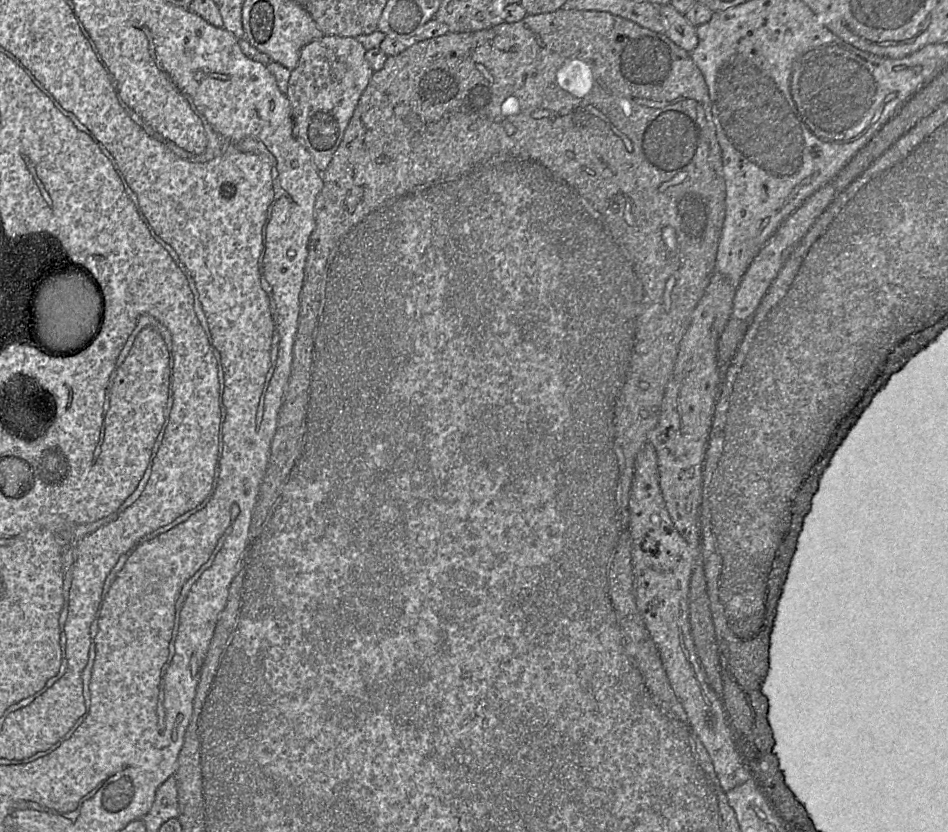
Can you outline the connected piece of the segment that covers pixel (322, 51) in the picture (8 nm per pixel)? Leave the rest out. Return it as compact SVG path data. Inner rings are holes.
M324 35L301 49L299 63L291 70L286 97L290 104L295 136L310 154L321 174L327 169L340 145L345 129L374 72L365 58L365 52L366 49L354 37Z

